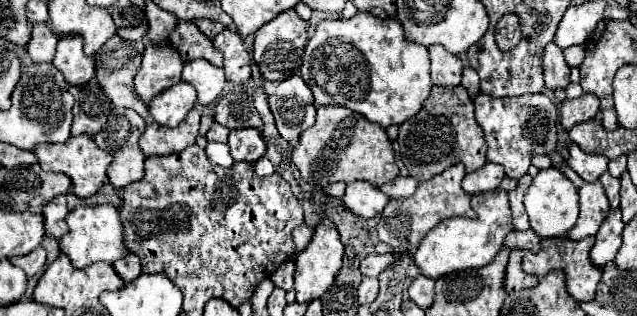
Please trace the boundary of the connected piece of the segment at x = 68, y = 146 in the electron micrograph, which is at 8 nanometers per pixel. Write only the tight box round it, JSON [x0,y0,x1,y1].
[32,135,110,199]

